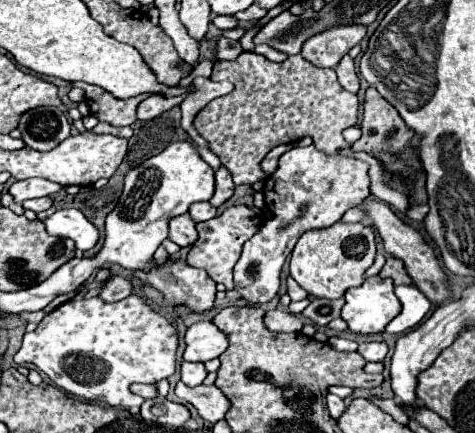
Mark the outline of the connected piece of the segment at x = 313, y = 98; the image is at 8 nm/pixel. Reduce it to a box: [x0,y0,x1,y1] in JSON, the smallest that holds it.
[194,53,410,213]

